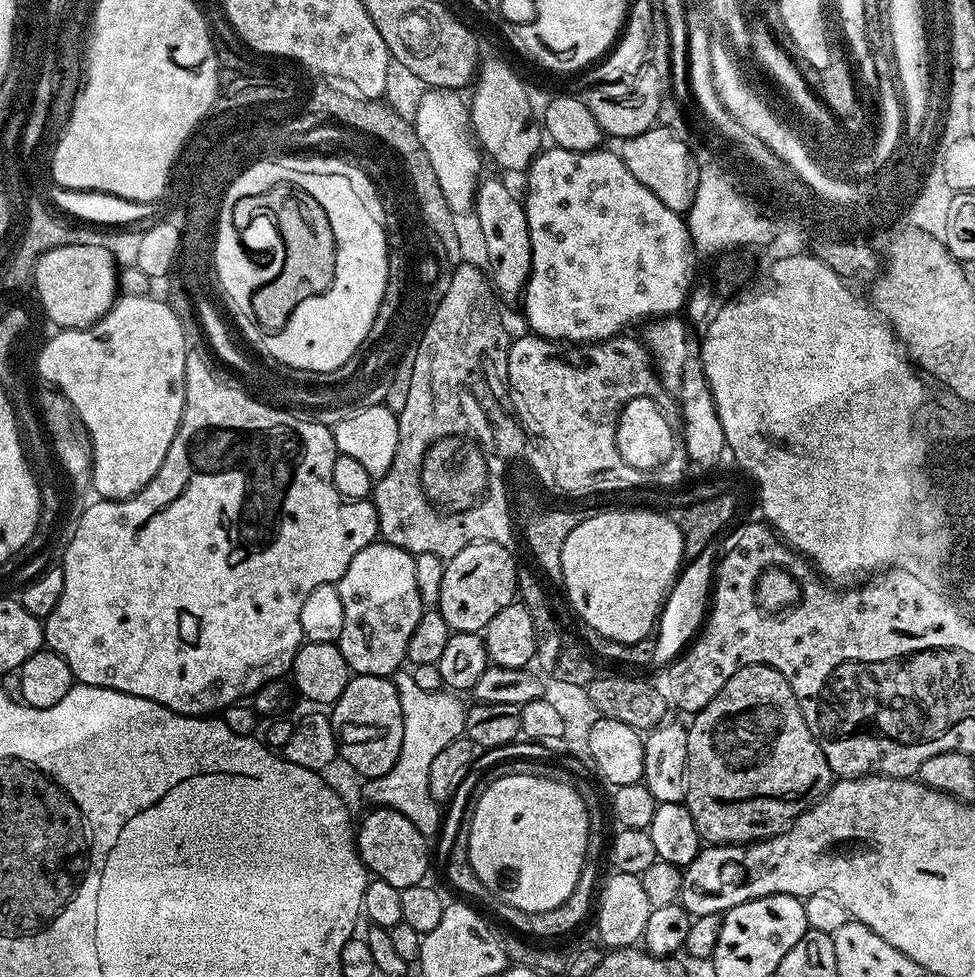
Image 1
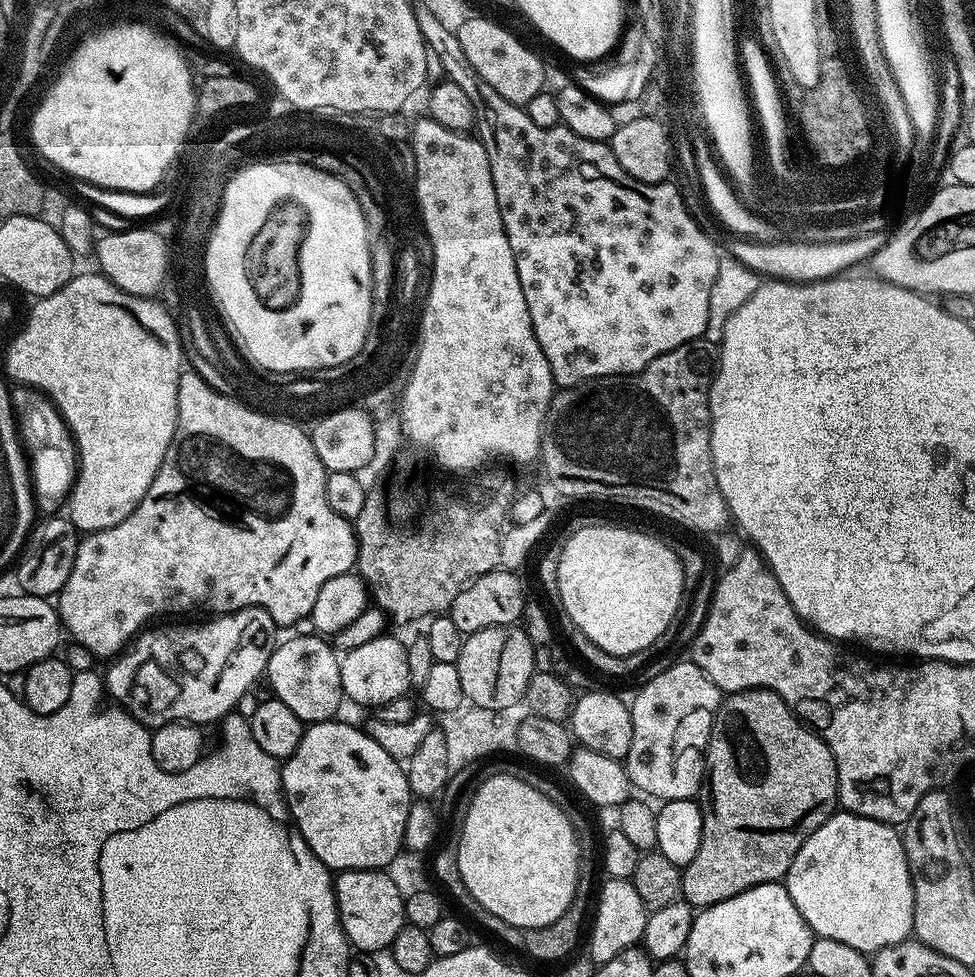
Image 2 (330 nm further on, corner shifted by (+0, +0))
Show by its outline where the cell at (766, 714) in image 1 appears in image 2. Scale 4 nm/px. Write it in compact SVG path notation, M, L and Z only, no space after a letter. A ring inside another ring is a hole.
M750 688L747 692L734 692L725 695L720 701L720 708L712 718L712 733L708 735L708 751L704 758L705 774L703 787L708 792L708 804L703 805L702 842L698 842L698 854L683 865L680 873L680 896L693 909L703 910L718 902L726 902L726 898L734 898L746 890L759 884L774 884L787 877L790 866L802 850L806 838L818 830L837 811L840 795L838 794L838 770L834 762L834 754L830 754L830 746L821 736L817 736L800 717L794 715L788 703L778 694L767 692L764 688Z

